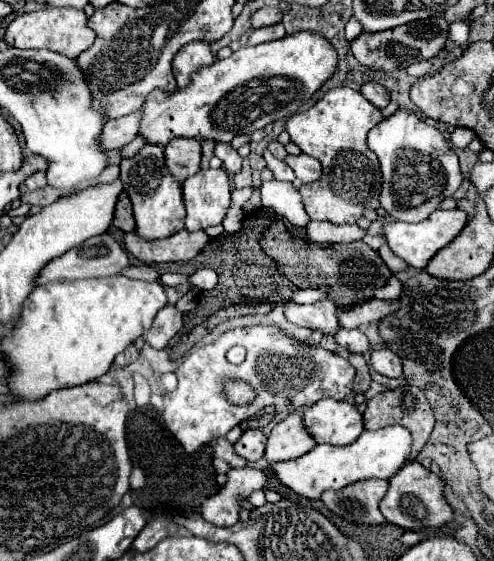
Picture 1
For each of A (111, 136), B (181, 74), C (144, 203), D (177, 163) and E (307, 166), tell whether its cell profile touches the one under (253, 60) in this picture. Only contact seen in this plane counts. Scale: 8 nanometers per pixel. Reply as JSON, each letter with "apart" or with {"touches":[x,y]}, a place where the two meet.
{"A":{"touches":[140,121]},"B":{"touches":[195,71]},"C":{"touches":[155,143]},"D":{"touches":[182,137]},"E":"apart"}

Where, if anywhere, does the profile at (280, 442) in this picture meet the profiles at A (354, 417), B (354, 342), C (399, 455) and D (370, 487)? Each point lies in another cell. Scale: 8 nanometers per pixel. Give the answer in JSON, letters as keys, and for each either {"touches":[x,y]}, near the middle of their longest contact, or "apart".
{"A":{"touches":[307,430]},"B":"apart","C":{"touches":[294,458]},"D":"apart"}

